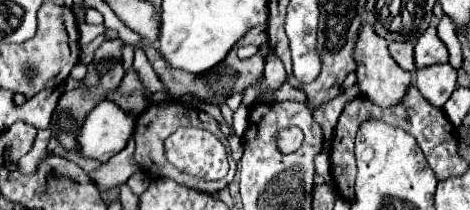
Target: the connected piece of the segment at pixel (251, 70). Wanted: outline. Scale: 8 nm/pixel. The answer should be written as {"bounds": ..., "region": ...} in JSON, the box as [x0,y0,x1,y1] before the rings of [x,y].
{"bounds":[141,42,271,106],"region":[[[141,42],[141,46],[143,46],[143,50],[145,50],[145,54],[147,54],[147,58],[149,58],[151,66],[153,66],[153,70],[157,72],[159,80],[167,86],[169,96],[171,96],[173,100],[177,100],[177,96],[181,96],[181,94],[193,94],[195,98],[199,98],[199,100],[203,100],[203,102],[209,102],[209,104],[215,104],[215,106],[225,104],[225,100],[227,100],[233,92],[239,92],[239,94],[241,94],[241,92],[245,92],[245,88],[249,88],[249,86],[259,86],[261,80],[263,80],[265,56],[271,52],[271,50],[269,50],[269,44],[265,44],[265,46],[261,46],[261,50],[259,50],[255,56],[251,56],[251,58],[247,58],[247,60],[239,60],[237,54],[235,54],[235,48],[233,48],[233,50],[221,60],[221,64],[217,64],[217,66],[211,68],[209,72],[203,72],[203,74],[189,74],[189,72],[185,72],[185,70],[175,70],[175,68],[171,68],[171,66],[159,56],[159,52],[157,52],[153,46],[145,46],[143,42]]]}

